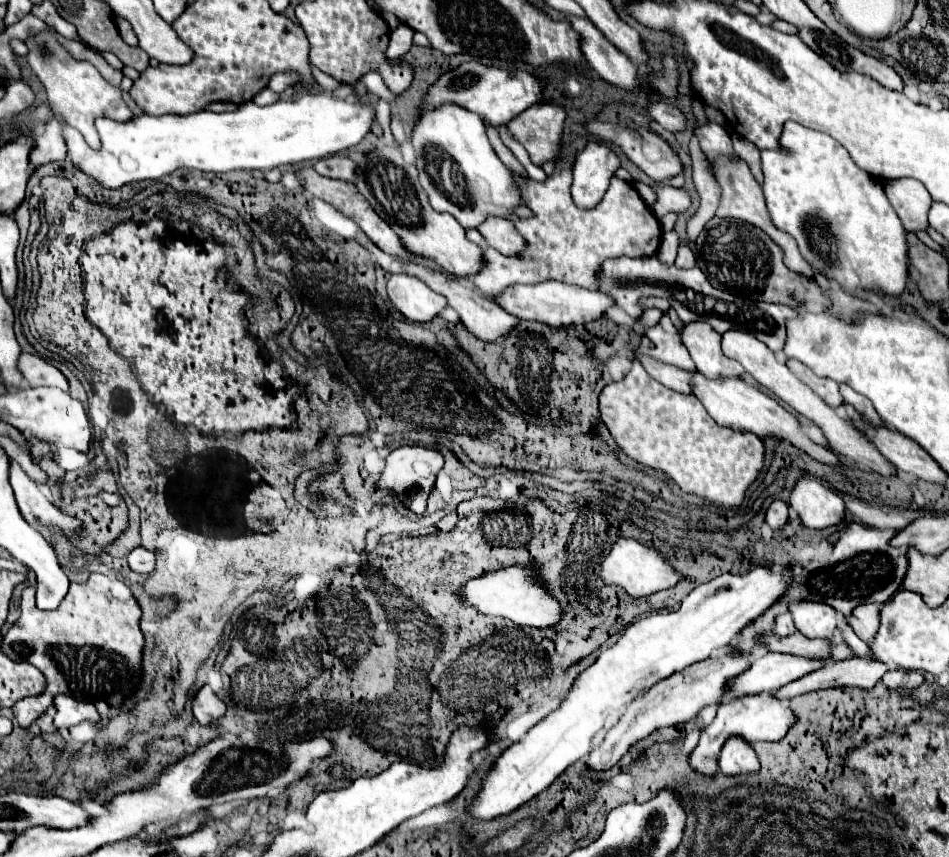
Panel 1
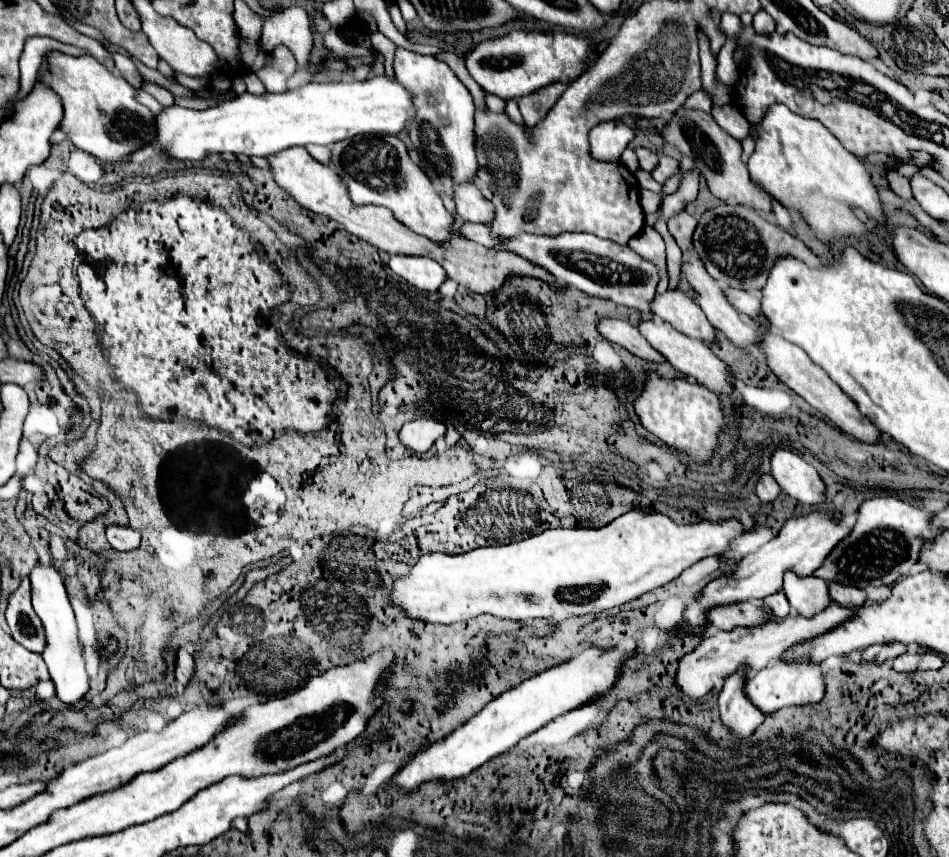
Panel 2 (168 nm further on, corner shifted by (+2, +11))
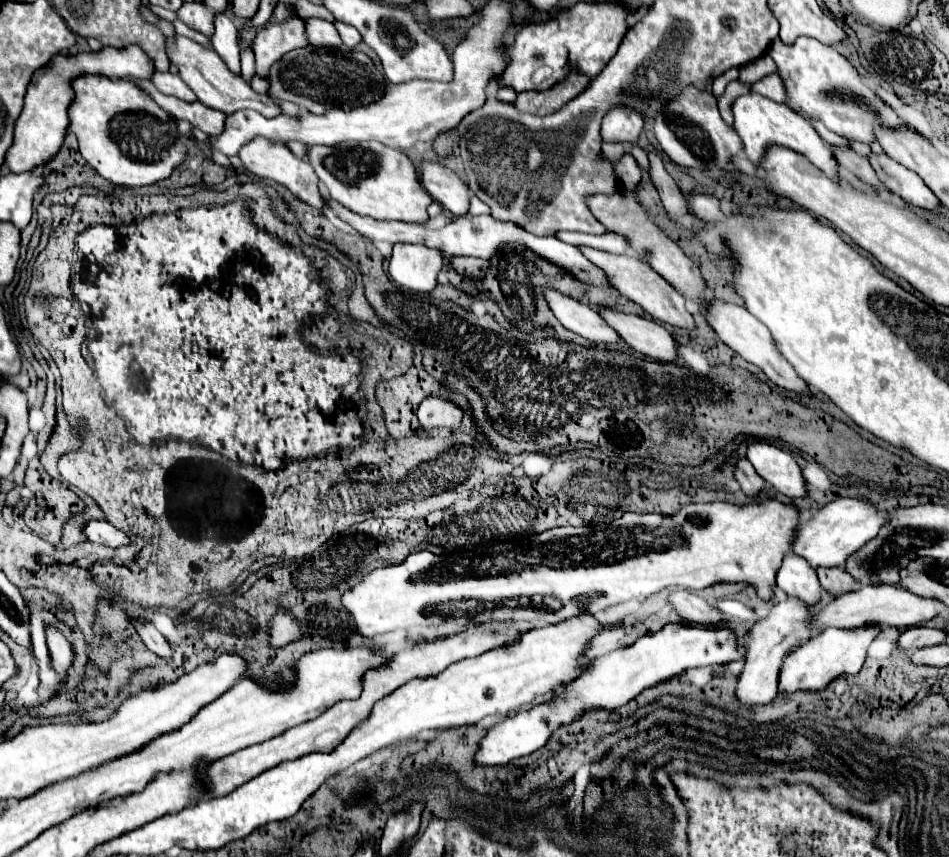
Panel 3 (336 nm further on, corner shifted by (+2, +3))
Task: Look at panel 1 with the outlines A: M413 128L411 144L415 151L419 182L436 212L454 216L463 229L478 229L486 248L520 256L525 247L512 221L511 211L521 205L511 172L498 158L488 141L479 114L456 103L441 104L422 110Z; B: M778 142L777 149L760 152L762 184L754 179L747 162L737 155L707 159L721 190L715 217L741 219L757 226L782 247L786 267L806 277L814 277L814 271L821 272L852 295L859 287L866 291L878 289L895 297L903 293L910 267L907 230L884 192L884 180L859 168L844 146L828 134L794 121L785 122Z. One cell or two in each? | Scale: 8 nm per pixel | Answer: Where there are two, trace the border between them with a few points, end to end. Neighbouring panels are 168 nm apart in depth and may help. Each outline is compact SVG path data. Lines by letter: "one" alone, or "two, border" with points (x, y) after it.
A: two, border (510, 218), (488, 216), (478, 228)
B: two, border (761, 184), (761, 192), (770, 220), (793, 239), (798, 252), (813, 271)

